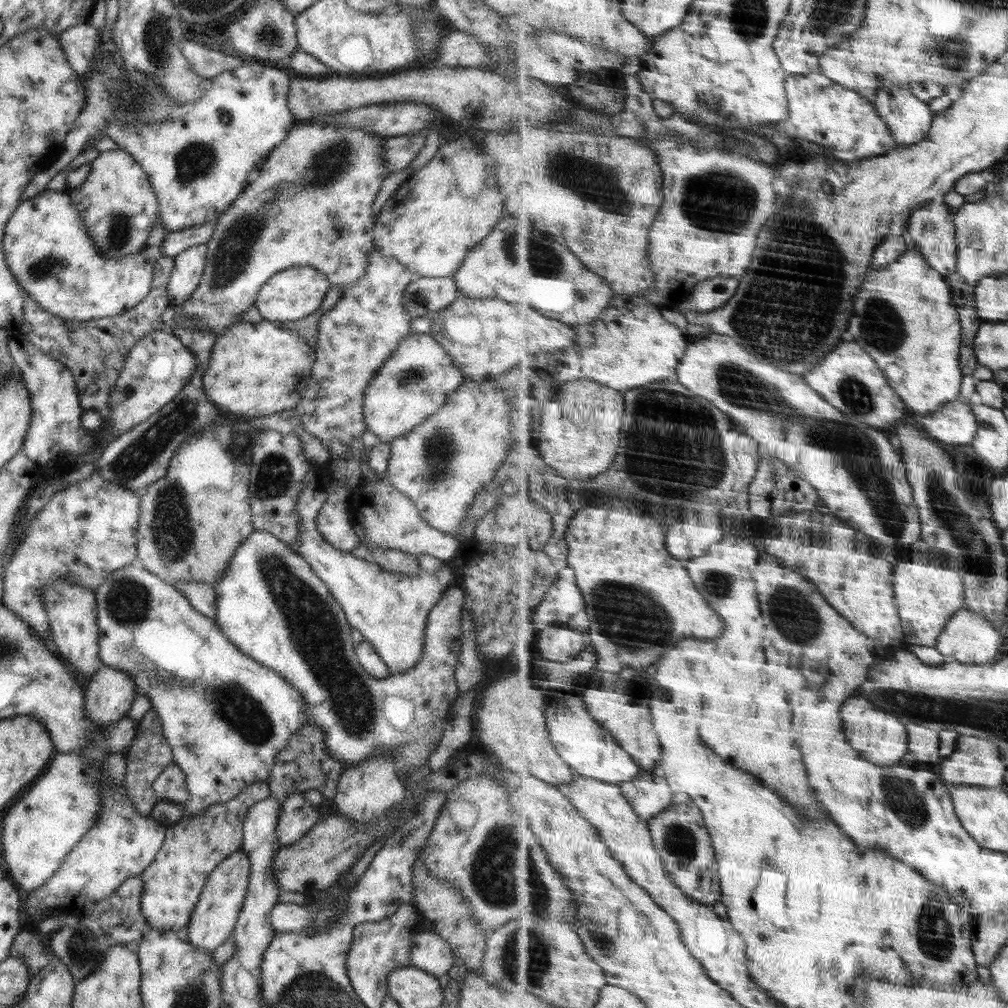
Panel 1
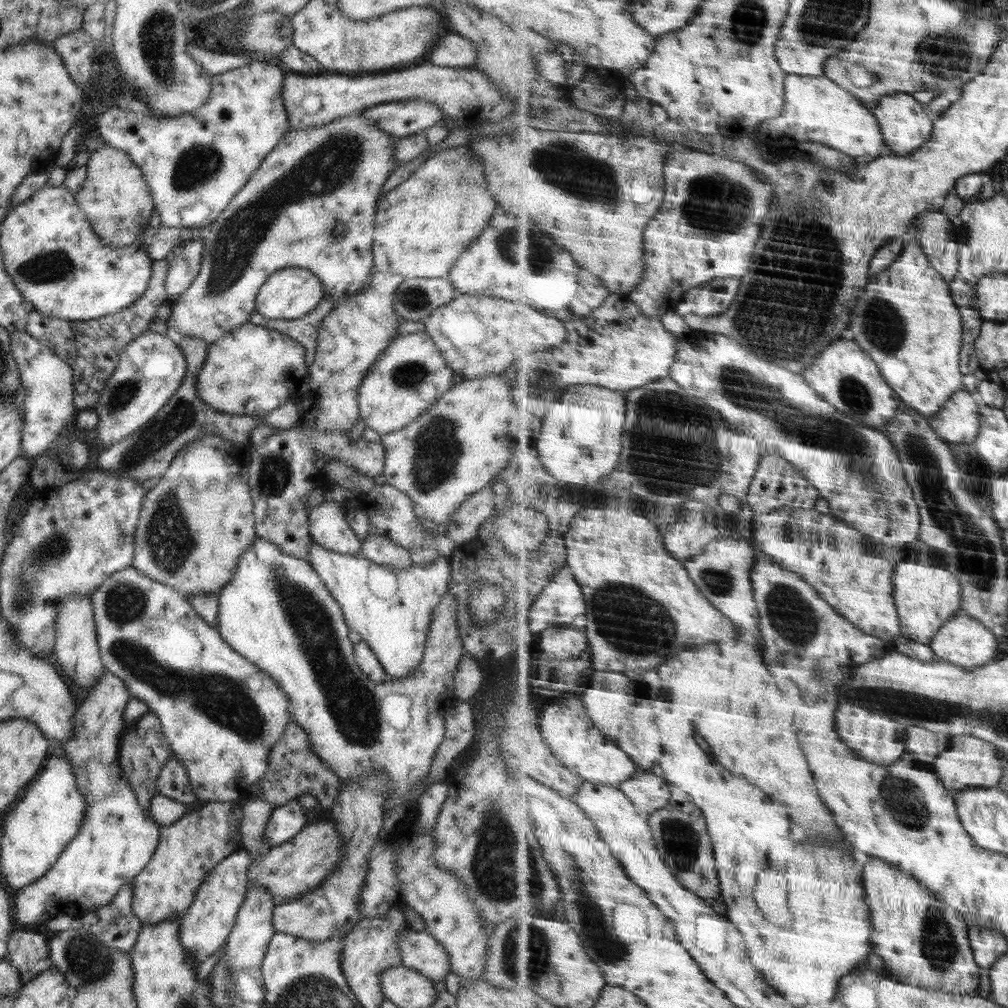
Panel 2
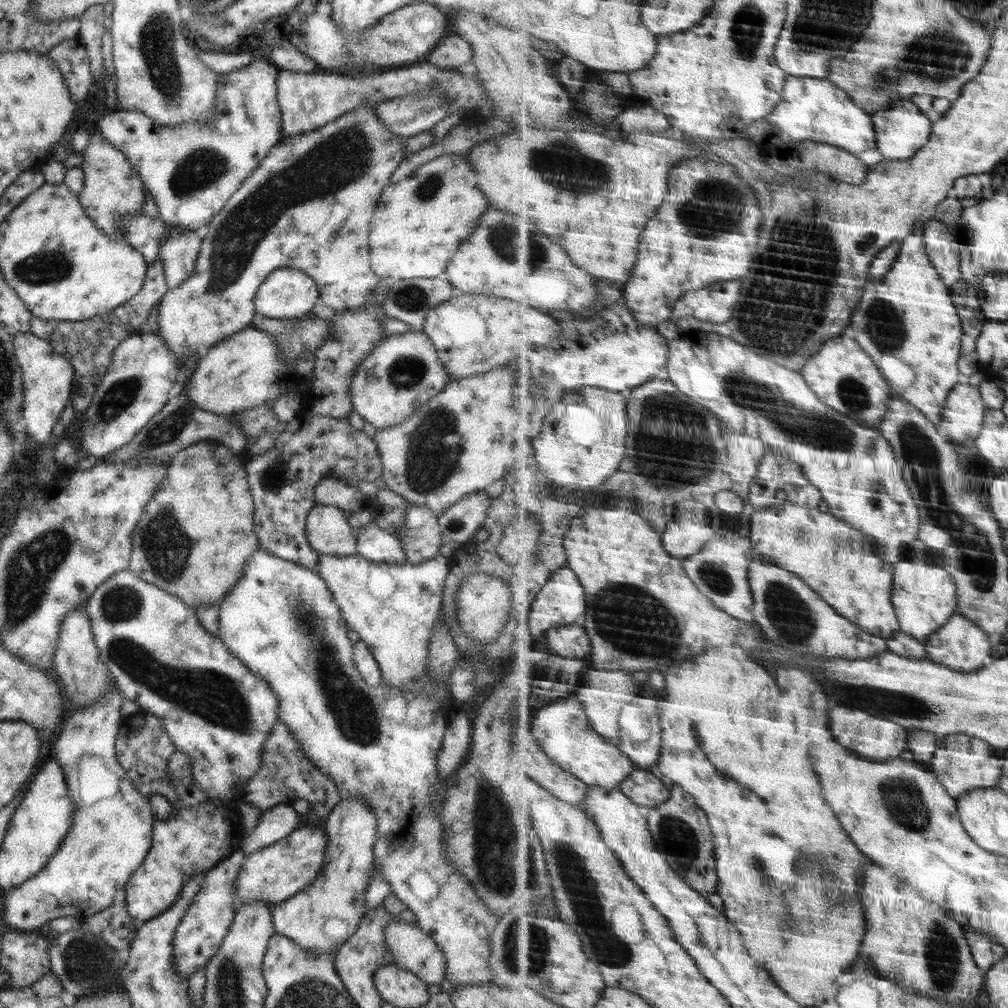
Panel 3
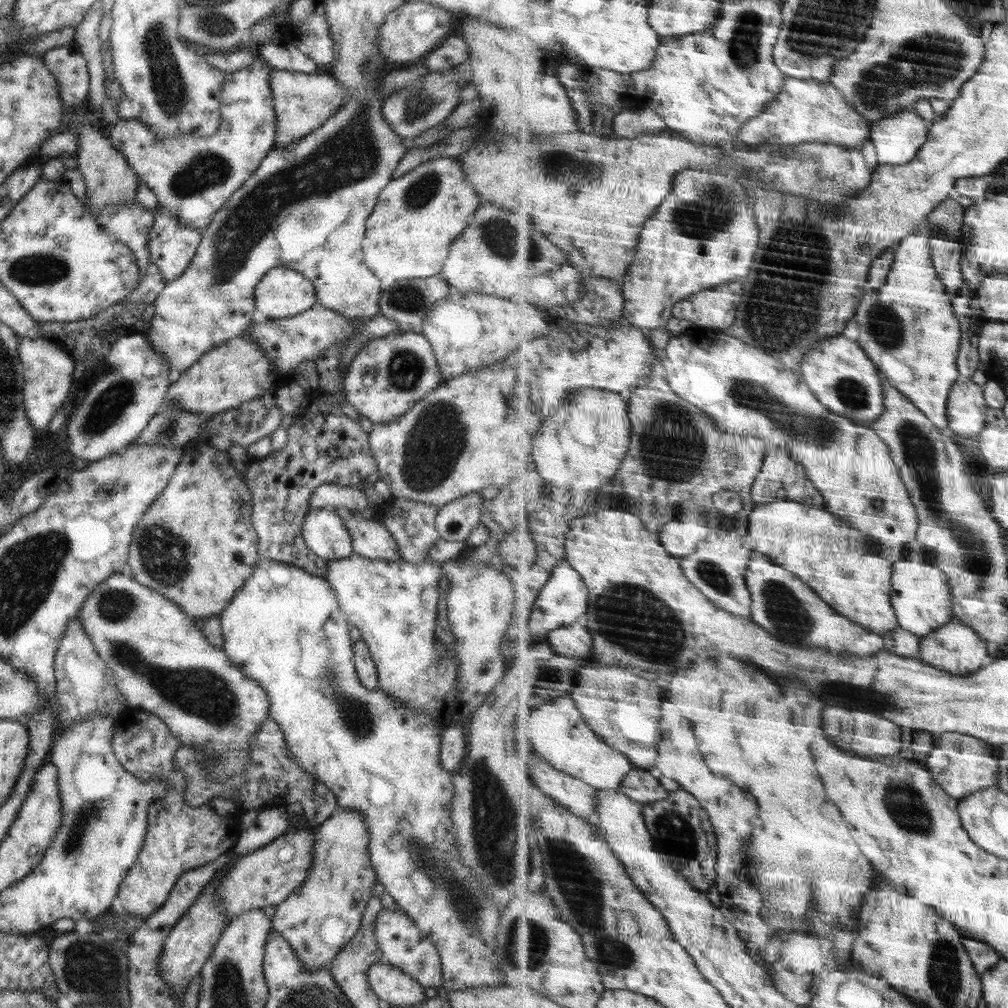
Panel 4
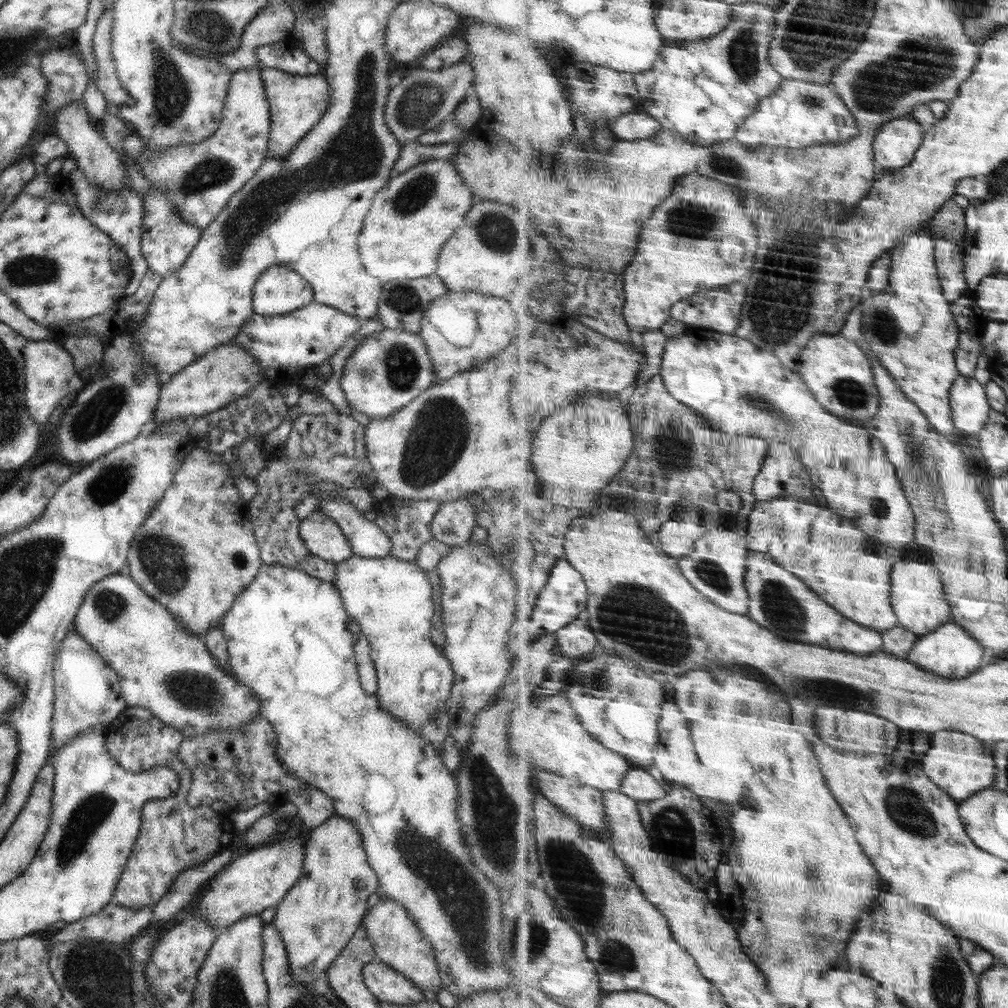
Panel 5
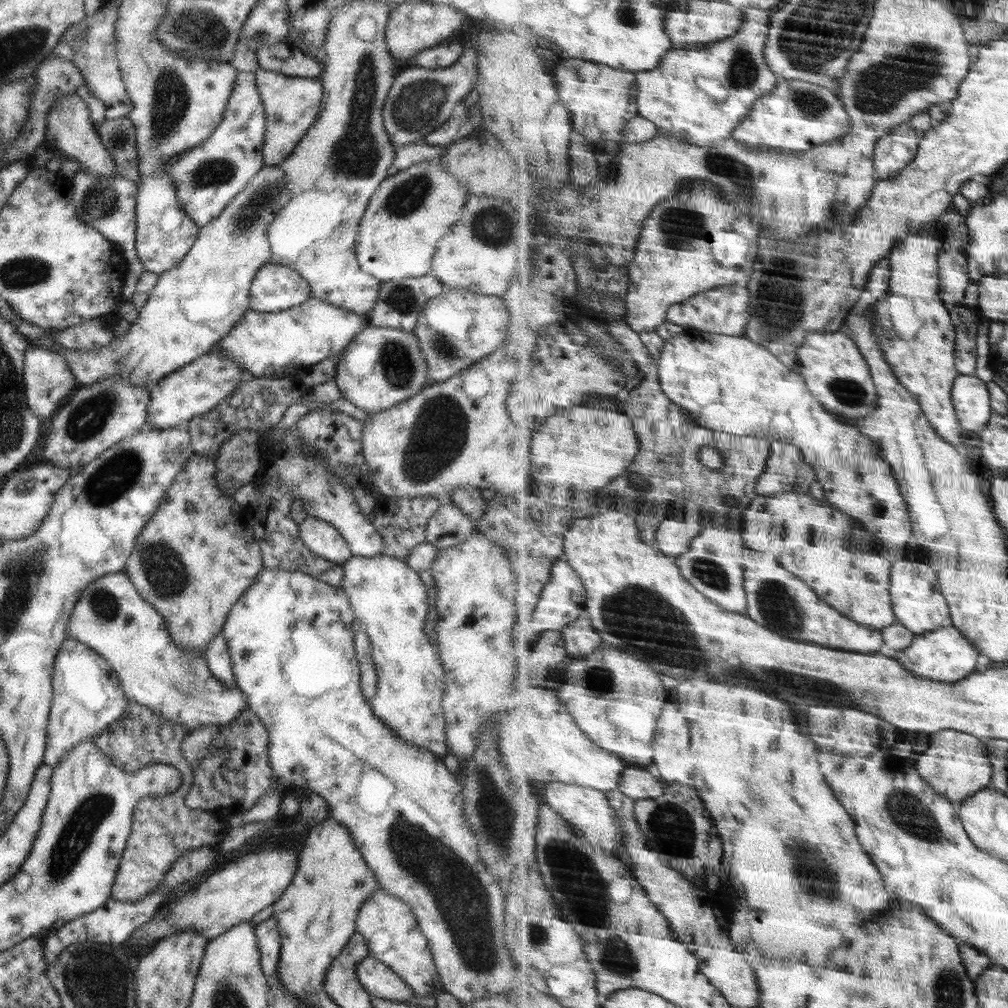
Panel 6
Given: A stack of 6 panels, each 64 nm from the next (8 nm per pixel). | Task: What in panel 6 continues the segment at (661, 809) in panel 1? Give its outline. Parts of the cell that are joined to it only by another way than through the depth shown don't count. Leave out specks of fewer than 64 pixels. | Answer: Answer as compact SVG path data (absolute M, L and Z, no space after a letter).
M629 766L623 774L619 789L637 800L647 800L664 796L666 782L654 776L646 767Z

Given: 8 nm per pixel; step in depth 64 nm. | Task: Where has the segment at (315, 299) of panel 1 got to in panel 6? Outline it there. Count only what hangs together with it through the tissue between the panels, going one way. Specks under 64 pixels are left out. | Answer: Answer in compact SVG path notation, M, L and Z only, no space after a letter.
M268 263L260 266L250 287L250 309L280 312L300 306L312 297L308 282L296 270Z

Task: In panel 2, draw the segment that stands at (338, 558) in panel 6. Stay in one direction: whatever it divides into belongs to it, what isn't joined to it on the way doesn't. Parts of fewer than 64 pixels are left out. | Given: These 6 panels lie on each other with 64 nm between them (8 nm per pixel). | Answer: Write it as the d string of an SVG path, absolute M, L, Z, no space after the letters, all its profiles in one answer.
M332 500L320 504L308 514L308 532L310 538L323 548L339 554L357 555L361 549L361 540L346 522L346 510L346 505Z

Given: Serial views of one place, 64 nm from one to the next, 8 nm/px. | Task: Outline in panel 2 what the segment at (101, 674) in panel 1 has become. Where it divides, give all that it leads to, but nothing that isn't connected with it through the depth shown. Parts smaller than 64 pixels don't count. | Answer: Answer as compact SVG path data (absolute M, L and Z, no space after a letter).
M110 671L82 697L74 714L72 738L60 748L74 765L78 785L86 795L86 814L76 838L62 850L56 864L34 884L14 892L12 917L19 928L45 924L57 915L82 917L88 909L107 905L124 885L144 870L160 844L160 825L148 809L138 804L128 778L118 765L119 734L125 723L122 712L128 706L128 687Z

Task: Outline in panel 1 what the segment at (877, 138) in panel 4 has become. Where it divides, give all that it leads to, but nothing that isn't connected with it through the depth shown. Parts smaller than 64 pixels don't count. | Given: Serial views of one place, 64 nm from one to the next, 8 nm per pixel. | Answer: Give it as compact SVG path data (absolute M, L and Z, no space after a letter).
M900 85L880 89L874 101L880 115L886 119L895 138L899 140L898 148L927 140L935 114L930 103L920 100L911 89Z

